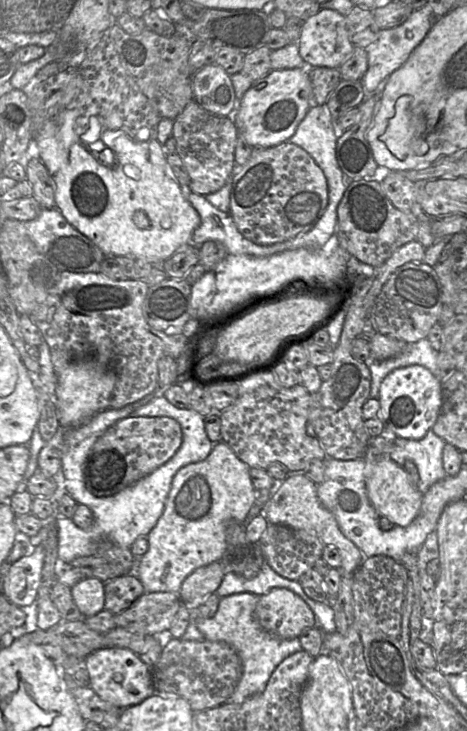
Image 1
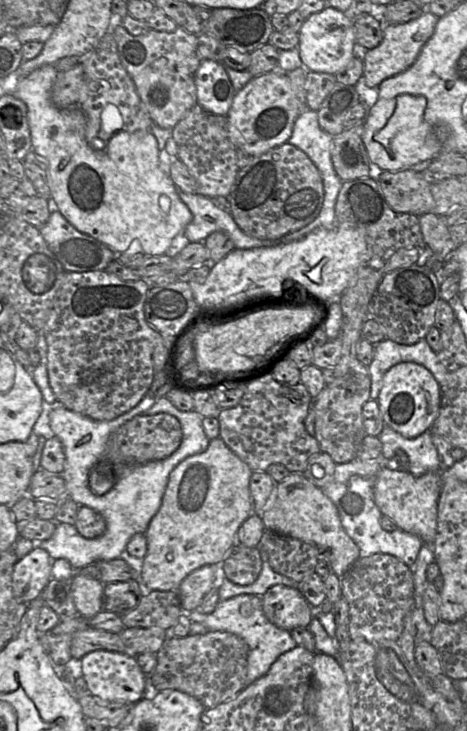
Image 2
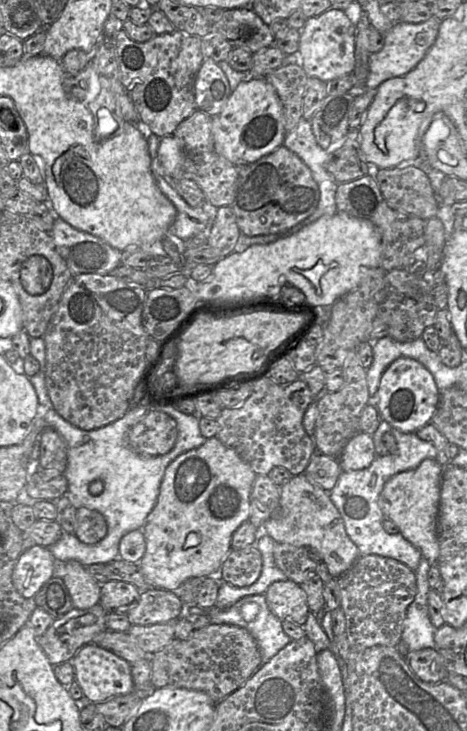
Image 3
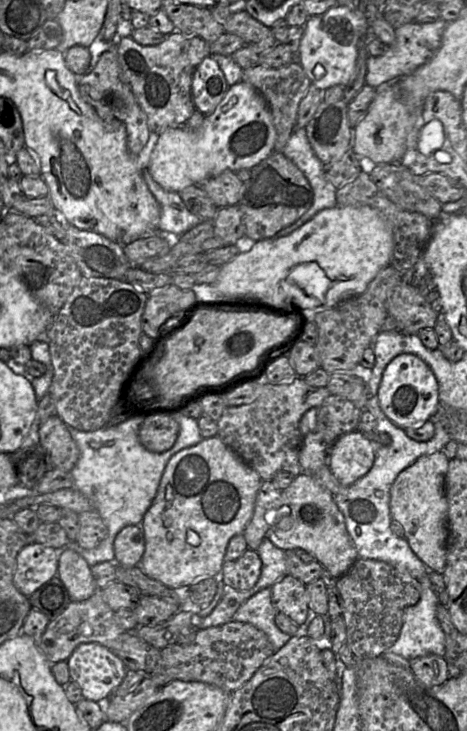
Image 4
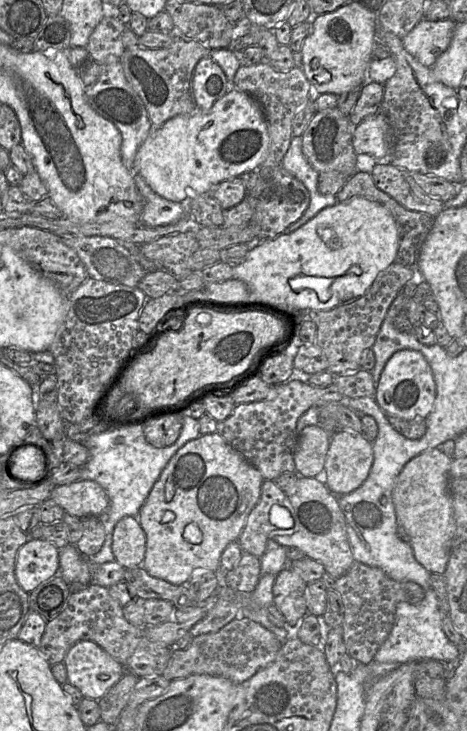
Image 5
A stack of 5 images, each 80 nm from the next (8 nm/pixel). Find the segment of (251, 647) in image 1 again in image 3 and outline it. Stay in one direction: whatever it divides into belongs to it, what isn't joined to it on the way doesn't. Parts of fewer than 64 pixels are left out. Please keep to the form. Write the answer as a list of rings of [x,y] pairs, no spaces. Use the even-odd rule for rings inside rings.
[[[265,594],[244,597],[225,610],[221,610],[216,606],[210,610],[204,610],[197,605],[186,606],[184,615],[207,615],[211,624],[229,624],[245,628],[255,638],[258,644],[262,664],[268,662],[292,641],[292,639],[283,631],[282,621],[269,609]]]

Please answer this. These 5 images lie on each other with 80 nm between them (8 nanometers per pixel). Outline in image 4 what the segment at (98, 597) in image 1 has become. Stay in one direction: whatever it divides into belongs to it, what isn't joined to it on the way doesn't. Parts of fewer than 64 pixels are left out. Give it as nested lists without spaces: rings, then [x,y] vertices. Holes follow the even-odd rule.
[[[73,549],[59,550],[57,576],[66,586],[71,601],[84,601],[98,590],[91,566]]]

